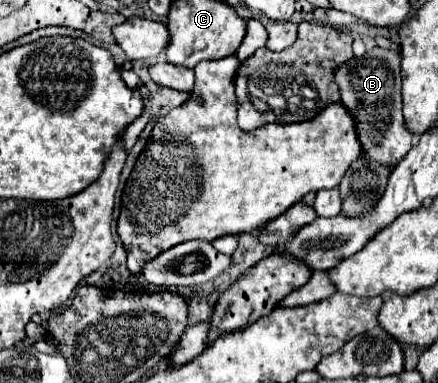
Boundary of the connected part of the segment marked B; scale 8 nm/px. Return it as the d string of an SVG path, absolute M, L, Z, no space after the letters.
M374 48L364 58L352 58L336 70L336 84L342 92L342 104L354 114L358 124L358 138L364 146L364 156L388 166L390 170L412 148L412 134L404 126L402 96L400 96L400 52Z

